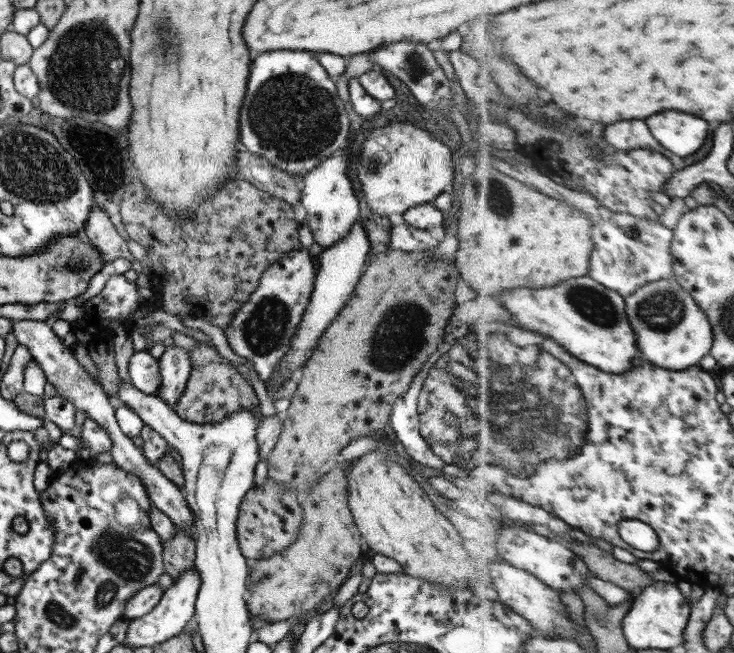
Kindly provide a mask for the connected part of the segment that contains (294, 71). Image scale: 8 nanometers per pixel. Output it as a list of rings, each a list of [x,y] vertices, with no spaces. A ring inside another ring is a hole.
[[[302,50],[267,51],[250,61],[237,121],[240,148],[301,177],[344,146],[349,126],[334,80],[319,65],[314,54]]]

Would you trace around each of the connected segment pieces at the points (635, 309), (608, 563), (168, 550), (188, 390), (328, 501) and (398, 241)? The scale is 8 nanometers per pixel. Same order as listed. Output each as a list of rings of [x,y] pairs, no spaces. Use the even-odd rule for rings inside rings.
[[[675,279],[653,282],[643,286],[637,293],[626,297],[627,316],[635,334],[638,335],[638,348],[641,356],[667,370],[687,370],[699,365],[705,356],[711,353],[714,347],[714,327],[707,312],[699,306],[699,302],[687,293]]]
[[[571,543],[571,550],[578,554],[583,558],[585,564],[589,566],[589,570],[597,574],[597,577],[602,578],[603,580],[611,581],[617,586],[621,588],[627,589],[628,591],[633,592],[643,592],[645,587],[650,587],[656,581],[651,578],[651,574],[649,572],[645,572],[639,569],[635,563],[627,563],[621,562],[621,560],[617,560],[615,556],[611,552],[607,552],[607,550],[602,550],[597,545],[581,545],[581,543]]]
[[[179,527],[174,530],[175,535],[162,542],[162,565],[164,572],[177,580],[181,572],[194,568],[195,539]]]
[[[199,344],[198,348],[188,351],[191,358],[191,372],[186,380],[183,392],[175,405],[175,414],[184,421],[203,424],[219,422],[239,410],[258,410],[255,393],[243,372],[220,357],[208,344]]]
[[[343,460],[319,478],[315,487],[300,502],[303,520],[301,520],[301,528],[299,528],[295,542],[291,542],[278,554],[256,560],[251,564],[245,581],[247,592],[245,604],[251,616],[261,616],[269,624],[288,618],[307,616],[323,601],[335,594],[348,578],[349,570],[359,560],[361,552],[359,549],[360,534],[347,506],[347,465],[351,465],[351,461],[355,460]]]
[[[404,223],[391,226],[390,233],[390,248],[402,252],[429,251],[438,244],[435,238],[431,238],[429,232]]]

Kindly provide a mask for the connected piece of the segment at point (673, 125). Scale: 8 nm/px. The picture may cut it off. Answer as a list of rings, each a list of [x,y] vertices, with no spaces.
[[[663,112],[647,120],[653,136],[677,156],[691,156],[707,142],[711,124],[709,121],[683,114],[683,112]]]

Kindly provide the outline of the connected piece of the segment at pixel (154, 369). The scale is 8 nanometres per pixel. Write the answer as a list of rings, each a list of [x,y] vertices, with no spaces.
[[[134,352],[129,358],[129,382],[137,390],[155,396],[159,390],[159,367],[148,352]]]

